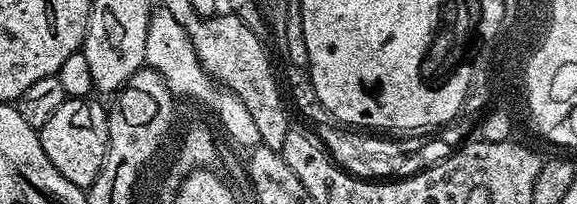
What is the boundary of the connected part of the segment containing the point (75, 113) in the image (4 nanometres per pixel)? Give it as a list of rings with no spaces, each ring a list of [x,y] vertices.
[[[89,96],[66,97],[63,105],[55,108],[55,116],[51,116],[51,120],[47,120],[39,132],[47,160],[59,168],[66,180],[82,188],[92,186],[99,176],[109,147],[109,116],[106,107],[101,107],[91,99]]]

